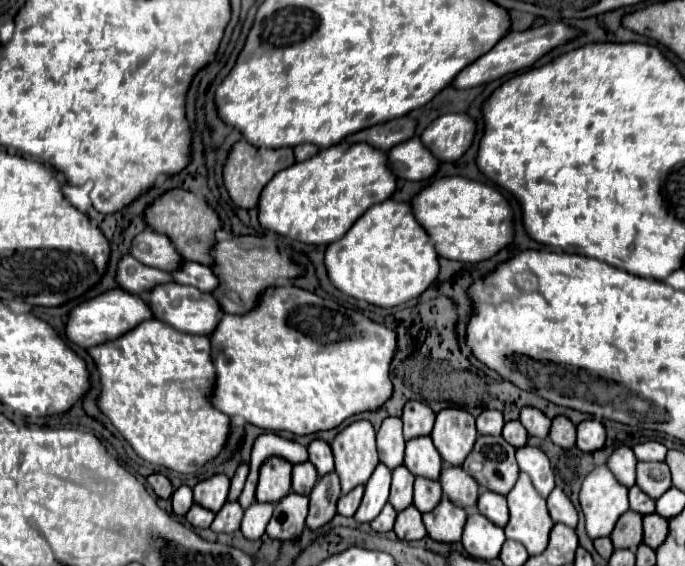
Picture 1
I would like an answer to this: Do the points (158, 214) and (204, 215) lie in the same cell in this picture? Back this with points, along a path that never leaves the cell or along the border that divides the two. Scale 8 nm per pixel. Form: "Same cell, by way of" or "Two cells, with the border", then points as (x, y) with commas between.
Same cell, by way of (192, 216)

